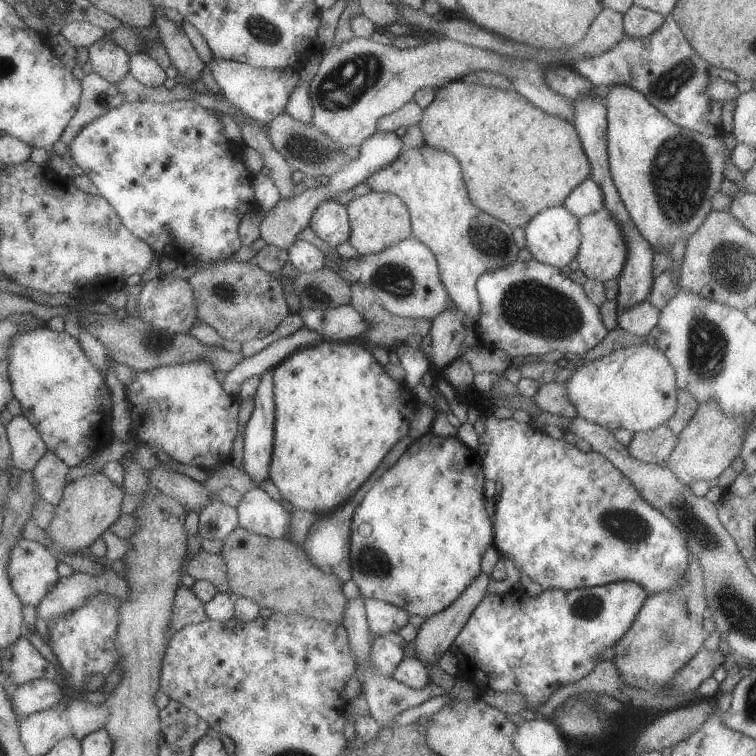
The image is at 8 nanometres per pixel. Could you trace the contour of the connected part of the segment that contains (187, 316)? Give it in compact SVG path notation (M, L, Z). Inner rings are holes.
M161 275L160 278L154 278L147 281L142 286L139 296L138 314L147 320L149 324L159 328L159 330L167 330L171 334L183 334L190 332L190 329L197 324L197 304L195 304L195 293L193 287L188 280L175 278L171 275Z

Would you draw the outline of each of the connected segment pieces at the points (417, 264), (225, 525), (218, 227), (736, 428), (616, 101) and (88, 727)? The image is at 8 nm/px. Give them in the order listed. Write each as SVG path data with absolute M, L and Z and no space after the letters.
M406 238L377 254L358 255L357 258L357 281L367 285L379 304L392 315L431 321L451 303L440 281L435 257L415 238Z
M212 500L200 513L199 535L209 540L225 541L240 526L239 510L221 500Z
M193 99L166 103L152 103L151 101L126 102L119 108L113 108L109 114L97 118L89 126L85 126L81 132L77 133L75 140L69 146L71 149L70 155L76 164L96 185L99 194L110 200L113 208L122 217L123 224L126 224L127 228L131 228L131 232L135 236L147 241L147 244L150 244L157 254L172 256L180 264L193 265L200 270L207 267L207 264L211 264L211 262L231 259L231 256L234 256L235 252L244 246L242 236L239 234L241 220L243 216L259 207L254 189L253 173L247 168L244 159L244 147L227 136L225 126L223 126L223 116L219 116L219 112L203 108Z
M713 400L700 402L685 428L676 435L675 446L664 460L666 467L675 474L681 484L688 487L697 481L709 482L718 478L723 470L729 467L733 458L739 455L745 430L747 422L723 414Z
M622 84L609 86L602 99L607 116L606 152L619 198L637 232L651 247L652 254L664 251L675 258L675 252L681 250L687 238L703 224L707 213L711 211L710 200L713 194L719 192L719 186L725 180L723 166L727 164L727 148L723 144L723 134L703 136L674 125L639 92Z
M77 697L67 704L66 715L73 735L82 741L92 732L106 728L111 712L107 704L92 704L85 698Z

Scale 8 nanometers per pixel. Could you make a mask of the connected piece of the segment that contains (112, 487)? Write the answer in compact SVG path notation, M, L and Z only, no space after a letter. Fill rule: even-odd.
M101 471L67 483L61 504L55 507L54 519L46 530L55 554L75 554L88 549L121 518L121 503L127 490L117 486Z

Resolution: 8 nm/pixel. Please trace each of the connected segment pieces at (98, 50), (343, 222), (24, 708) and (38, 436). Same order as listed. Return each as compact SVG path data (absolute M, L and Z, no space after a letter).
M111 38L98 40L88 50L91 64L95 67L96 73L111 84L119 84L131 74L131 54Z
M331 199L321 204L313 214L310 228L333 248L350 238L349 214L346 206Z
M37 679L19 685L11 694L15 712L19 717L49 710L63 700L64 685L60 681Z
M24 414L14 416L6 427L15 458L15 467L22 471L33 471L49 450L42 433Z

